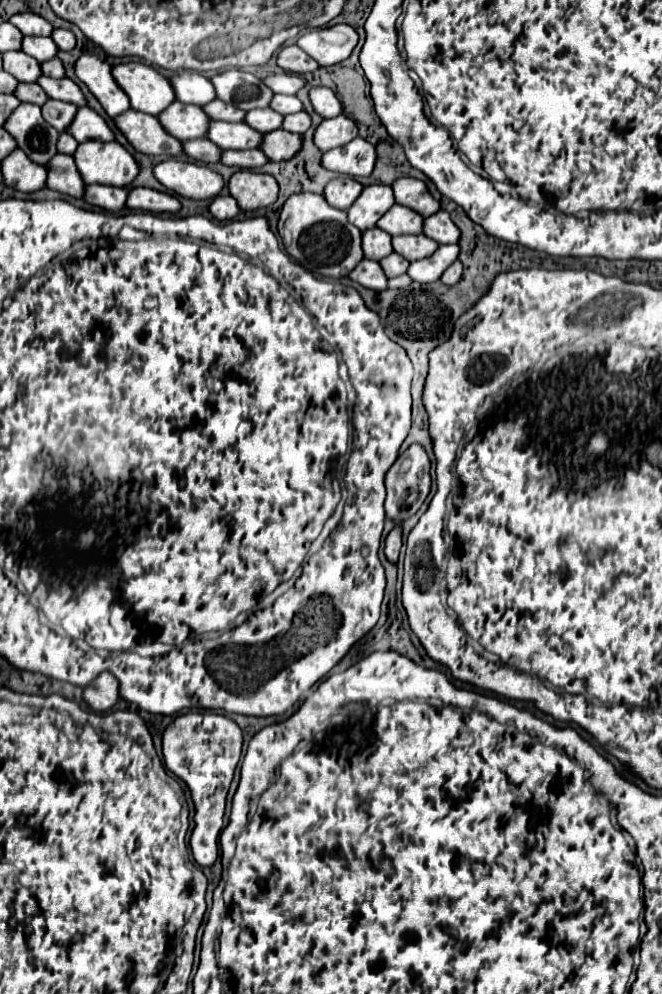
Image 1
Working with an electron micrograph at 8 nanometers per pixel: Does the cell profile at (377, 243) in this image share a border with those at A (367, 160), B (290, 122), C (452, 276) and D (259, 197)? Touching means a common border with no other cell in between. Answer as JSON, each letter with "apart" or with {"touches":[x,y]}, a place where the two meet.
{"A":"apart","B":"apart","C":"apart","D":"apart"}

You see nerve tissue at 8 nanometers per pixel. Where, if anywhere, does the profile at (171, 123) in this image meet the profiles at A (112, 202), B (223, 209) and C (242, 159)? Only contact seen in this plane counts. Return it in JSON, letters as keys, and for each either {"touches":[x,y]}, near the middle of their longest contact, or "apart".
{"A":"apart","B":"apart","C":"apart"}

